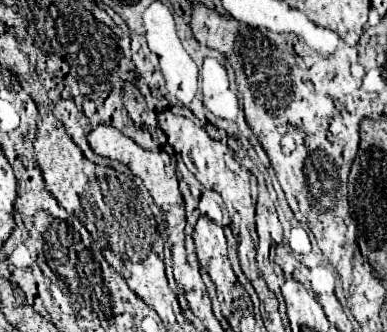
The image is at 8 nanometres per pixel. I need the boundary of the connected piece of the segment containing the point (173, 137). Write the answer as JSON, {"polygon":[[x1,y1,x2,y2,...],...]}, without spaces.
{"polygon":[[162,111,158,115,158,125,164,127,164,133,166,133,170,145,174,147,176,153,182,155,186,167,194,173,194,177,206,189,214,189,214,191,218,191,222,195,222,199,226,203,226,209,228,209,228,215,230,215,230,227,236,237,240,267,248,279,258,279,260,269,258,269,255,258,256,241,258,239,255,227,255,208,258,198,256,177,238,163,238,157,236,157,236,153,232,149,228,149,220,141,210,139,208,133,202,127,194,125,190,119,172,115,170,111]]}

